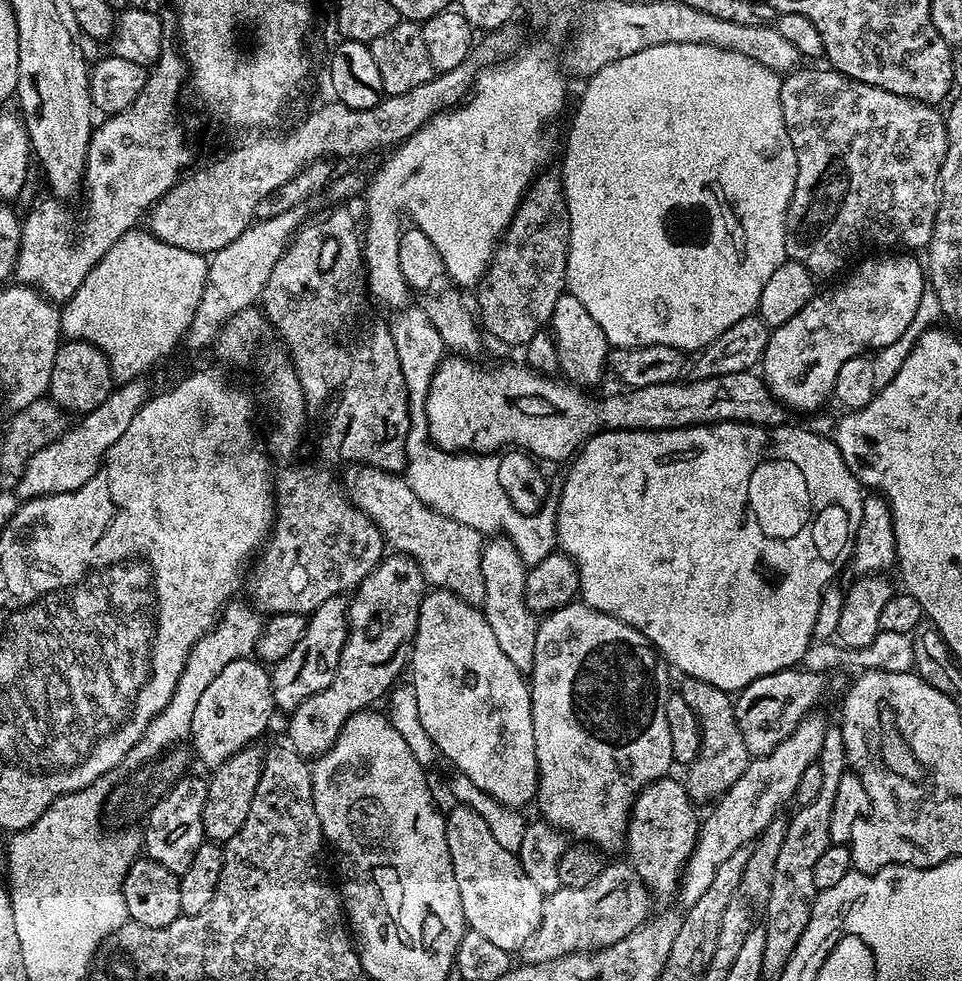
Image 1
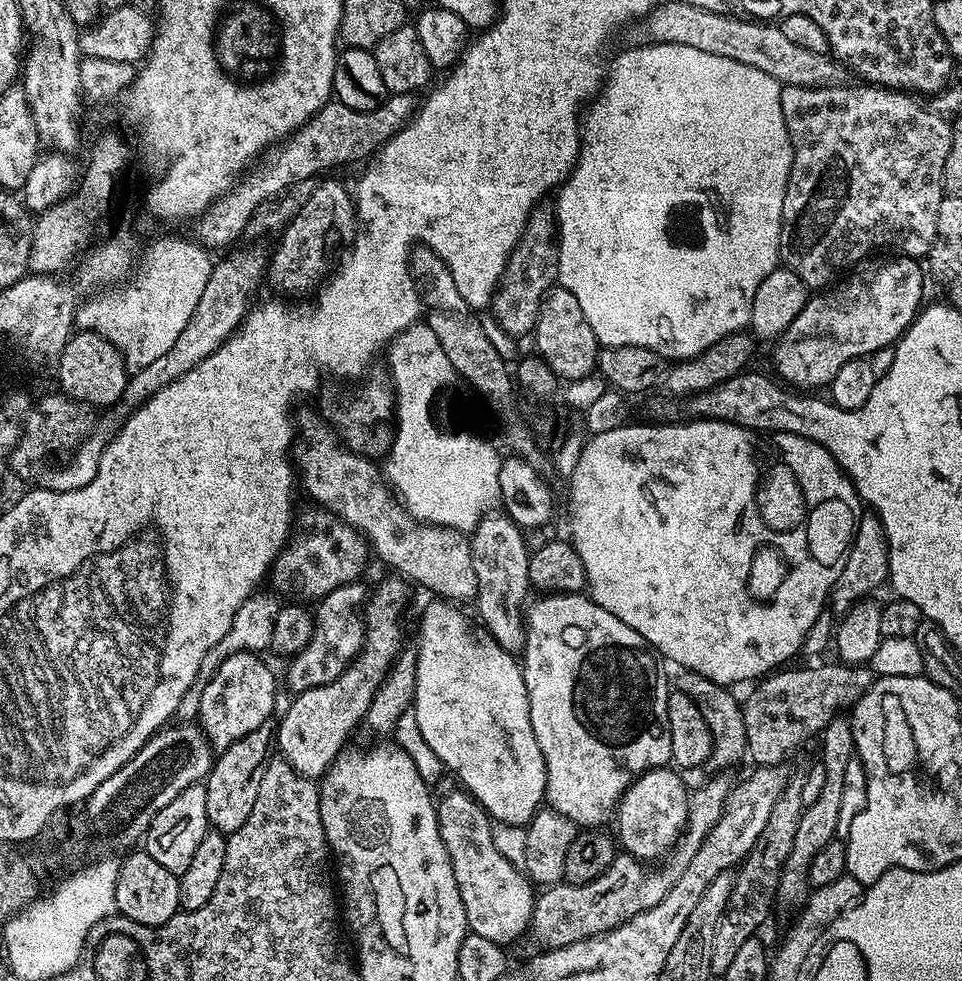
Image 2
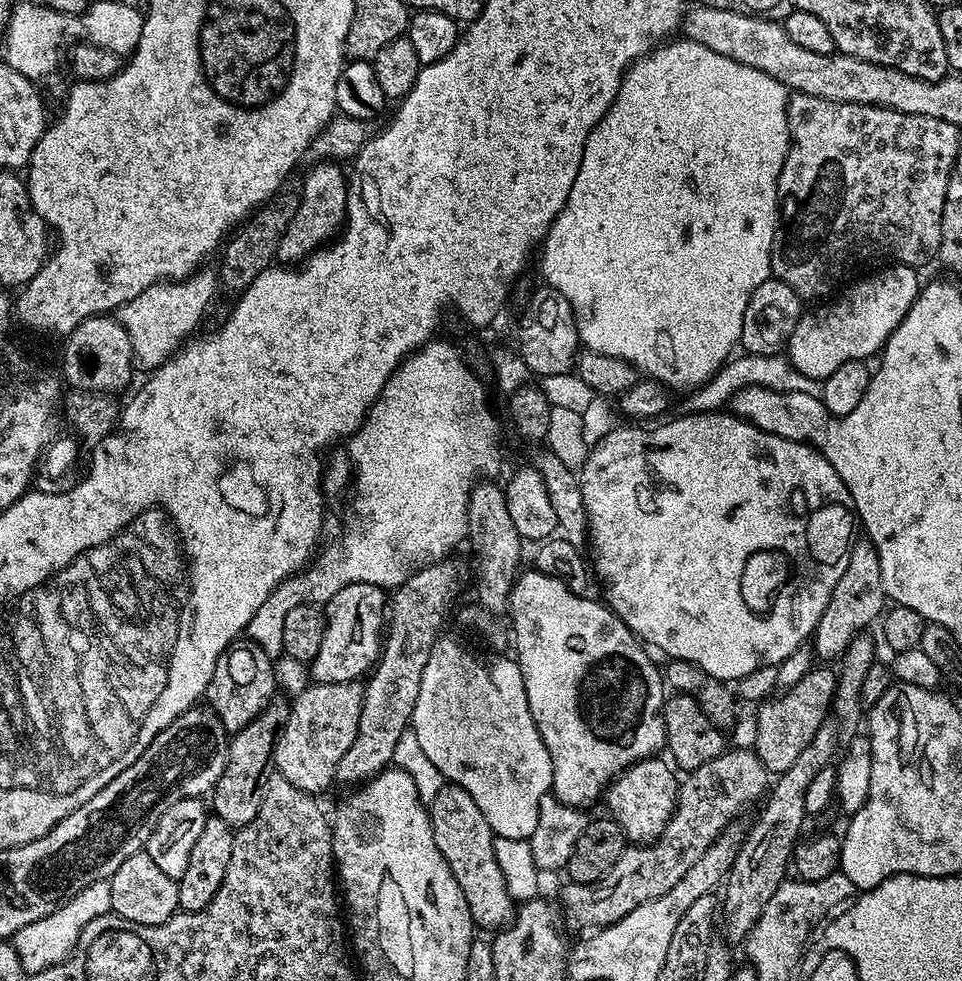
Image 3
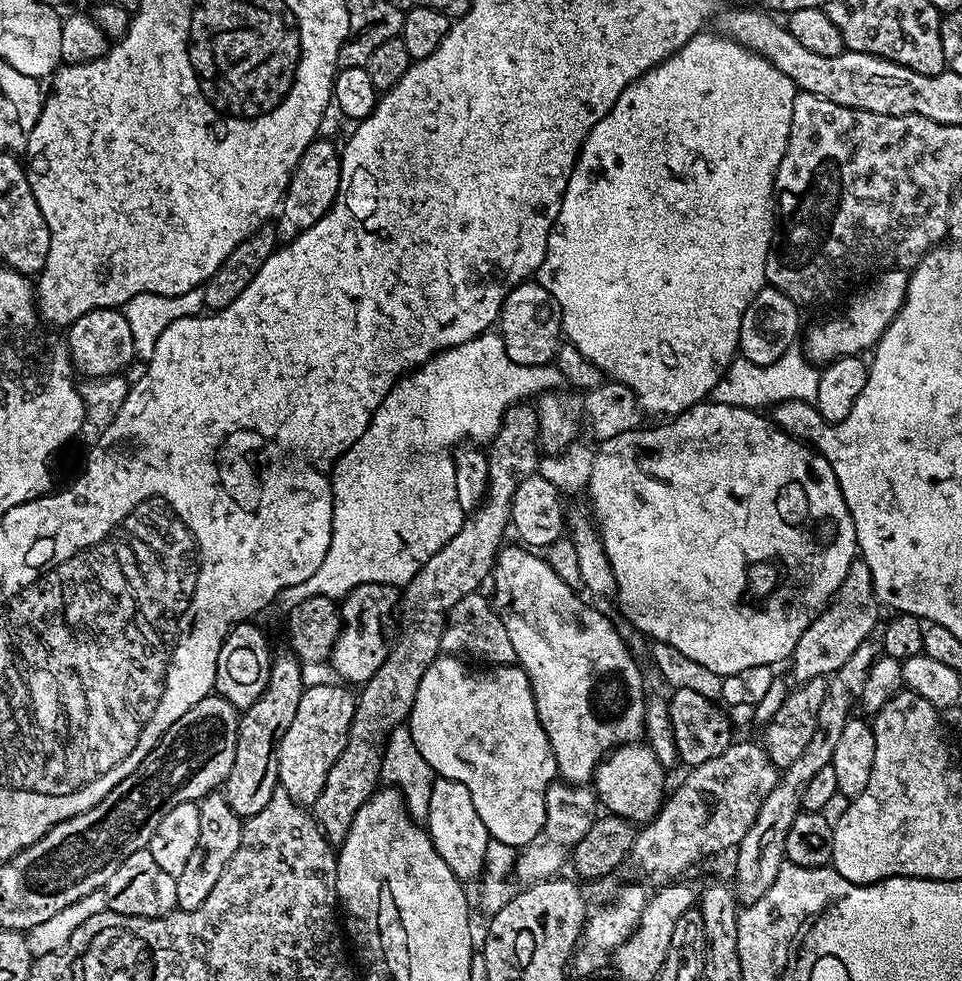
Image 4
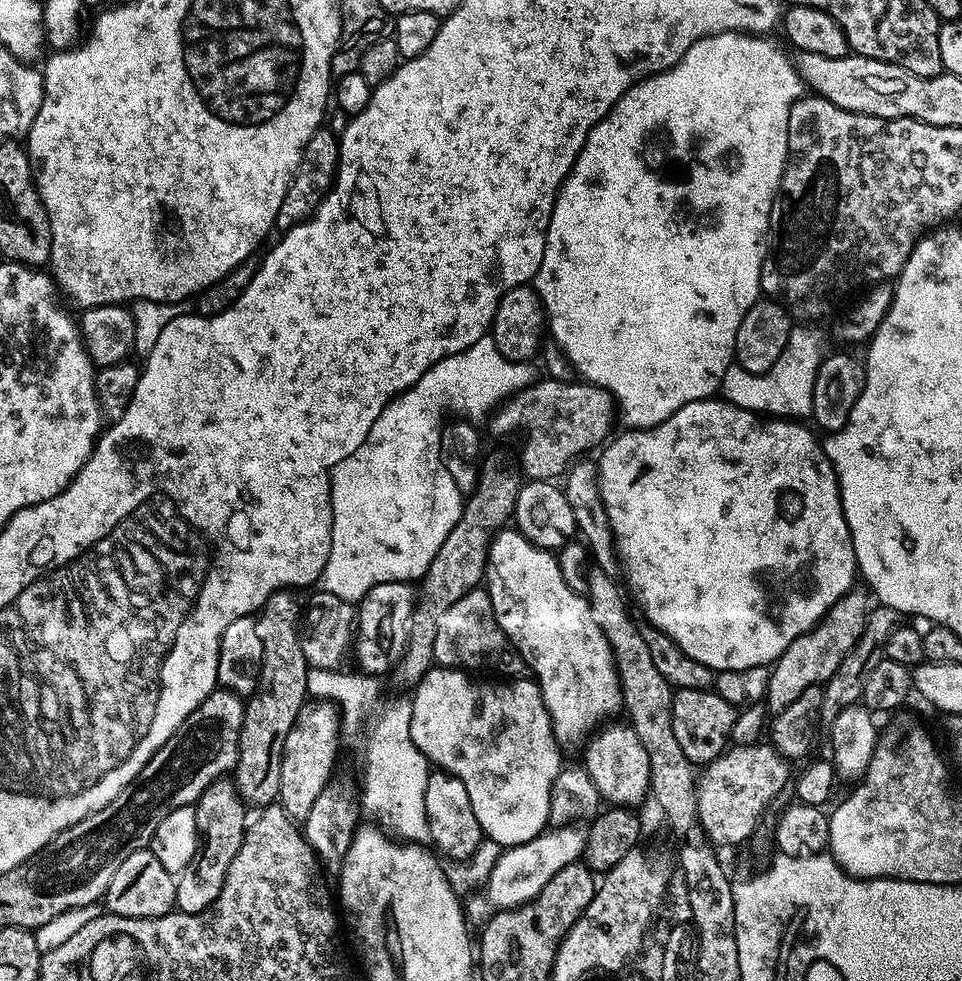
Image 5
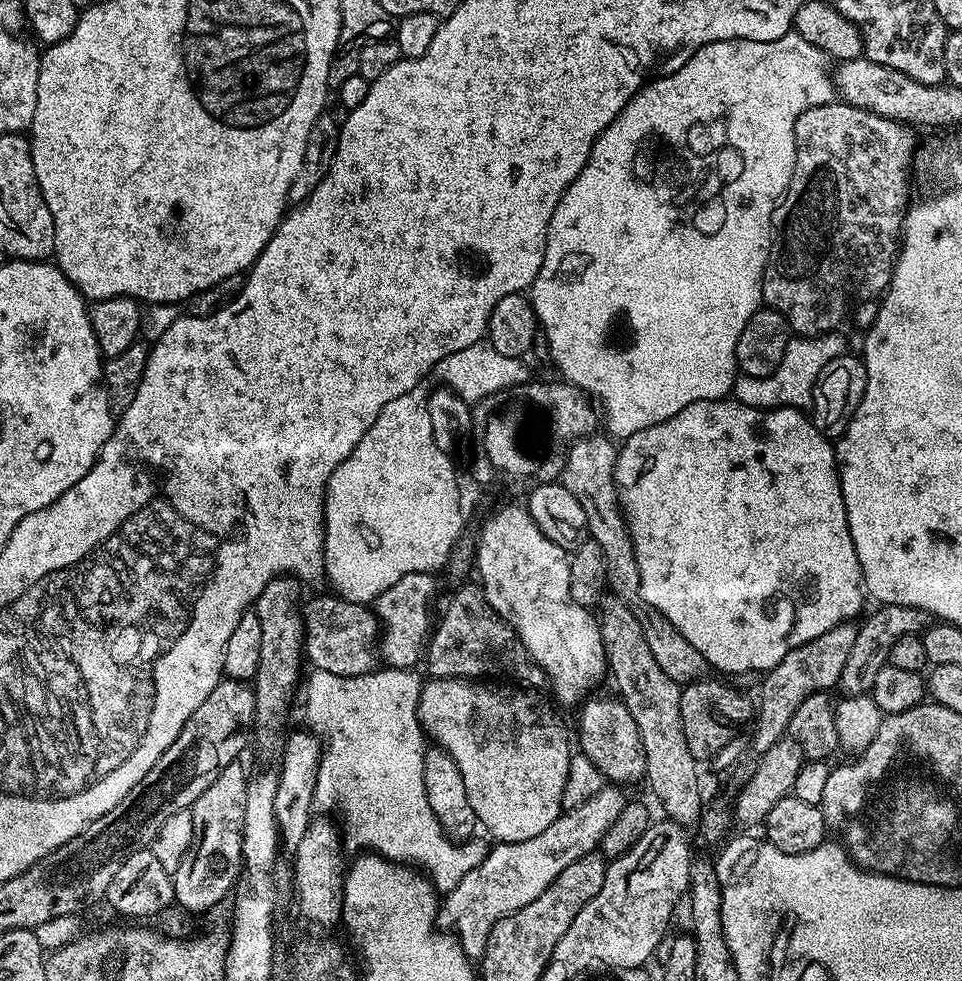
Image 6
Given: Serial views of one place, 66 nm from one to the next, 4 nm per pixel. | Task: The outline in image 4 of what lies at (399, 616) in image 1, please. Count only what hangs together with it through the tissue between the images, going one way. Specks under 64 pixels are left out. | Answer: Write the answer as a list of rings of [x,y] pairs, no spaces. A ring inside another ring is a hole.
[[[339,683],[305,688],[302,702],[298,702],[298,711],[294,713],[294,722],[290,722],[290,730],[282,734],[282,742],[276,745],[278,784],[294,802],[305,806],[316,803],[322,786],[326,786],[330,766],[338,762],[338,754],[342,754],[346,746],[357,702],[357,697],[347,691],[351,692]]]

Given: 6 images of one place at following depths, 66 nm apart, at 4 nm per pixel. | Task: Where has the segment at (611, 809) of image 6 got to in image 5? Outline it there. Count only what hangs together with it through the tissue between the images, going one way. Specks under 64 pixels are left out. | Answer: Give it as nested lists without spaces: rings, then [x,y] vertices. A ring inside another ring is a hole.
[[[575,824],[552,826],[535,836],[530,842],[522,842],[513,848],[505,848],[500,853],[498,862],[494,862],[494,870],[490,870],[488,879],[482,885],[484,896],[476,896],[467,901],[466,916],[469,921],[487,921],[494,910],[518,908],[521,904],[532,900],[566,866],[577,863],[584,855],[587,831]]]

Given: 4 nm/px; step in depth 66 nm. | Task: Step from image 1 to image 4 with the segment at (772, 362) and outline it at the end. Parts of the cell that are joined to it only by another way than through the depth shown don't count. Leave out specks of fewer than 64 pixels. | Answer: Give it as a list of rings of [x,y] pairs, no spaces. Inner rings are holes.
[[[902,268],[887,269],[875,277],[861,292],[856,292],[848,300],[848,305],[837,316],[816,324],[802,336],[802,351],[813,364],[823,366],[832,364],[838,358],[859,356],[861,352],[875,349],[882,334],[904,305],[908,289],[909,273]]]

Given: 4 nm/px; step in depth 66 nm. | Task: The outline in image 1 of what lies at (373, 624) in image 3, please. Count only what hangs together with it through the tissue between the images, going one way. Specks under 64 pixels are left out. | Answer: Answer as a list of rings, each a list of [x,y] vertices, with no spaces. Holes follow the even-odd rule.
[[[331,596],[307,617],[304,632],[286,655],[271,665],[272,702],[284,714],[290,714],[306,698],[326,690],[336,677],[338,658],[348,637],[348,600]]]

